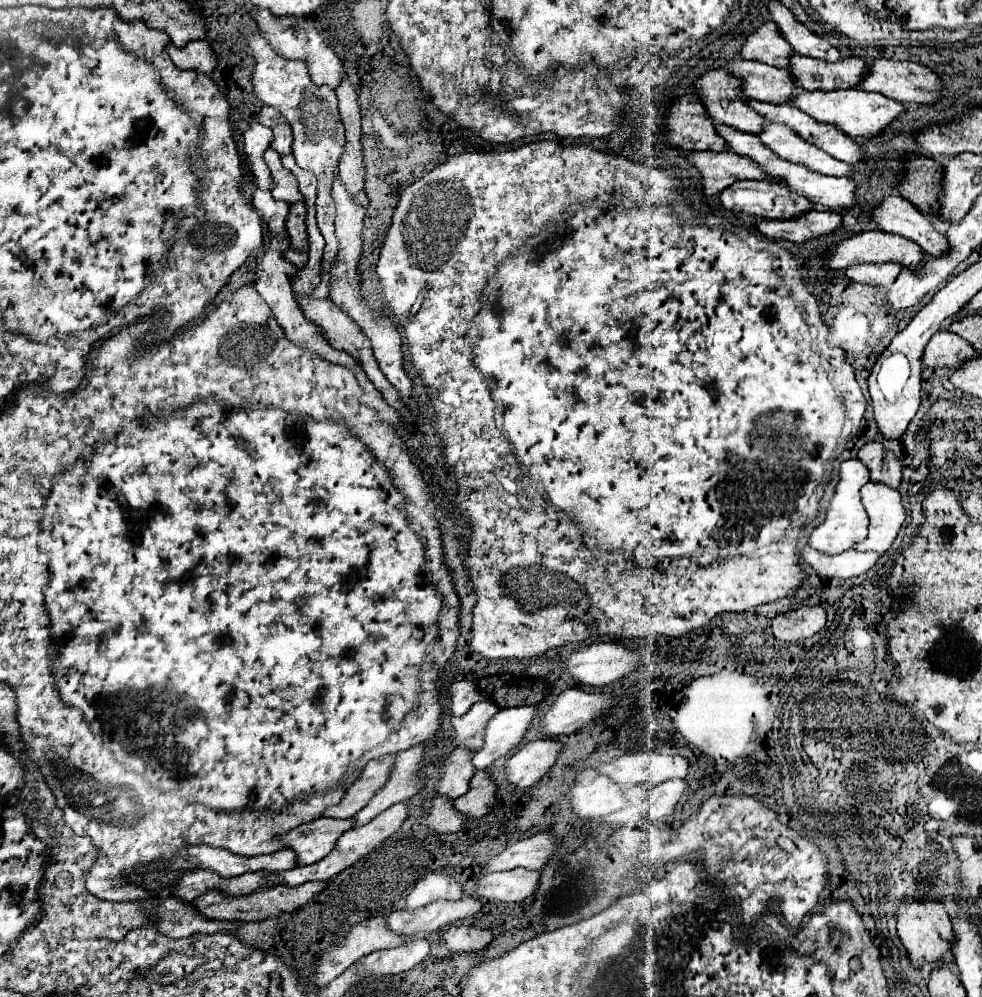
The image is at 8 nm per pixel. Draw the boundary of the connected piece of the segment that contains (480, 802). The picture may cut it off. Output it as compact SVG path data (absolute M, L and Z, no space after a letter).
M477 771L465 795L453 801L453 807L467 819L479 819L489 813L495 803L495 785L485 771Z

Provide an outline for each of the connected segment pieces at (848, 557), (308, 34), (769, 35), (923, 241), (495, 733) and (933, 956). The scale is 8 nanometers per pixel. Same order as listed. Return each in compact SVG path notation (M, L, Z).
M809 545L801 549L801 559L823 579L847 579L865 573L879 559L877 553L859 553L855 549L843 551L839 555L823 555Z
M251 9L249 13L255 19L255 23L261 29L261 33L267 37L267 41L271 43L271 47L279 55L283 55L287 59L303 59L303 61L307 61L309 75L311 75L311 81L315 85L329 85L331 89L337 87L339 77L345 73L343 63L337 59L337 55L329 47L329 43L319 35L315 25L309 25L309 21L303 21L303 19L277 19L277 17L271 17L271 13L267 9Z
M763 23L757 27L751 35L747 35L739 55L745 59L753 59L759 63L775 65L775 67L787 67L789 55L793 53L791 45L779 37L775 23Z
M897 195L883 197L871 211L869 223L877 225L877 229L885 233L897 233L921 245L921 249L931 255L941 255L947 251L947 239L937 233L931 221L917 211L907 199Z
M513 707L501 709L497 715L493 715L483 729L483 747L471 757L473 767L485 769L495 759L515 749L521 743L527 725L535 717L535 711L535 707Z
M907 901L905 909L901 909L897 915L897 933L907 951L907 957L915 969L933 969L933 965L939 965L939 963L955 963L955 959L951 955L953 927L951 927L951 919L945 913L941 903Z

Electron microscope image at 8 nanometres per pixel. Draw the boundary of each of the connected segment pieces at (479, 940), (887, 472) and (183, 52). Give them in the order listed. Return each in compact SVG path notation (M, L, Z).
M461 925L461 927L449 927L449 931L445 931L443 937L453 953L471 953L487 947L493 935L491 931L483 931L479 927Z
M867 443L859 449L857 459L869 469L871 481L887 483L887 487L899 487L901 483L901 463L897 457L883 449L881 443Z
M191 41L185 47L177 49L173 43L167 43L167 53L177 69L195 69L199 73L211 73L215 67L215 55L207 41Z

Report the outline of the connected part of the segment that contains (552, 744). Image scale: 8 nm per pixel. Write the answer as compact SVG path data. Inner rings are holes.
M539 739L525 743L505 763L507 781L519 789L527 789L535 785L555 763L559 751L561 751L561 743L553 739L545 739L545 741Z

